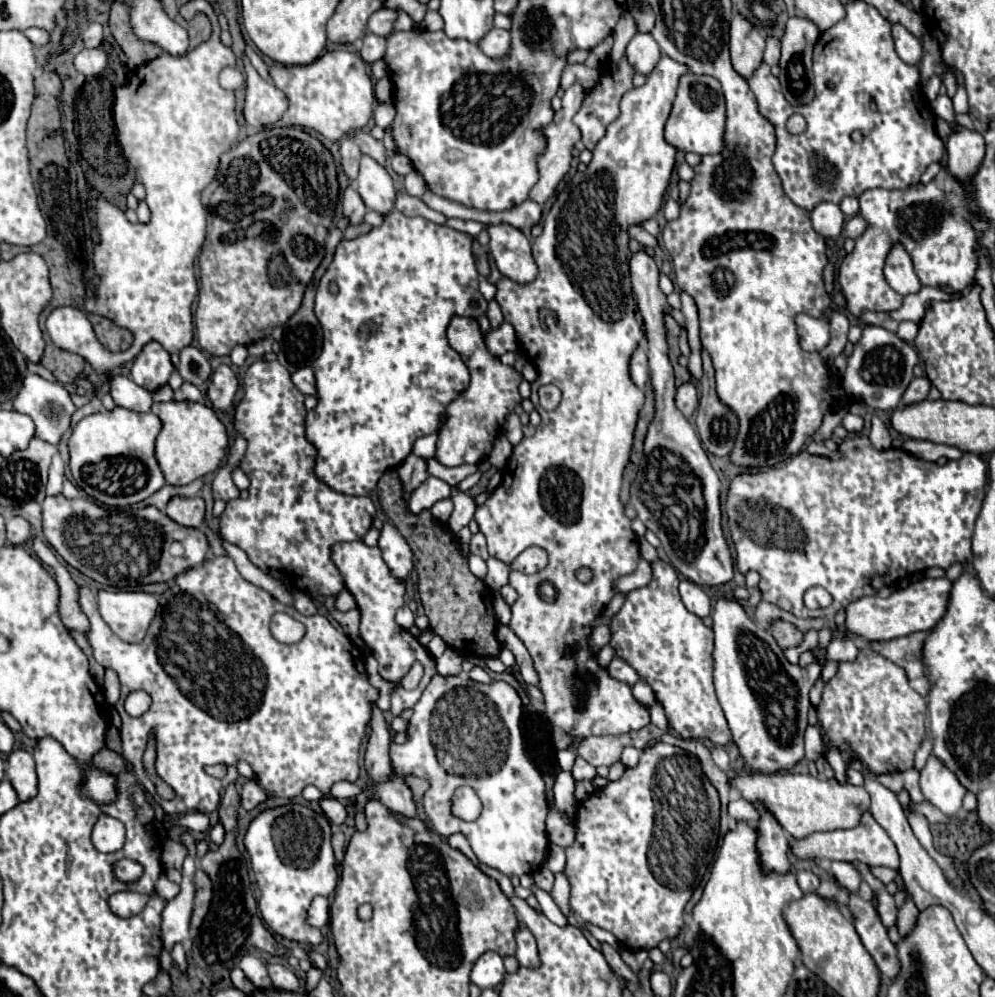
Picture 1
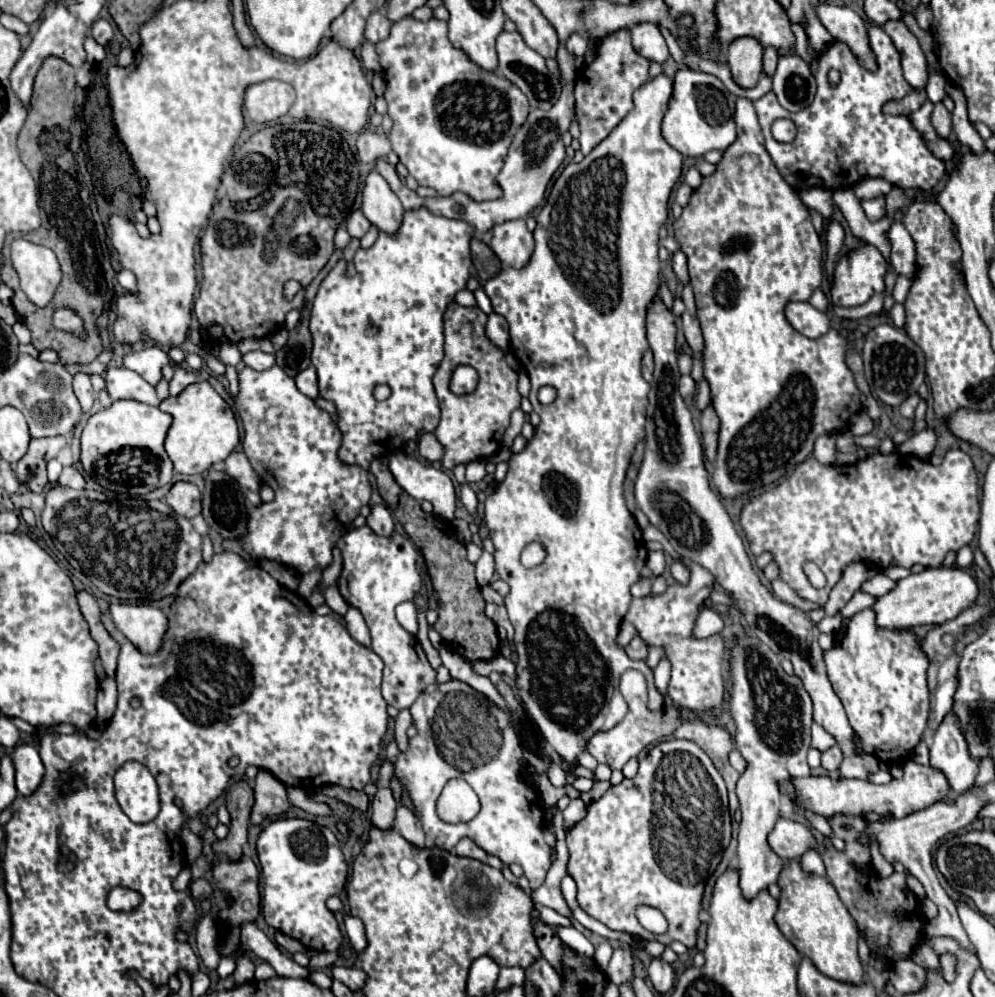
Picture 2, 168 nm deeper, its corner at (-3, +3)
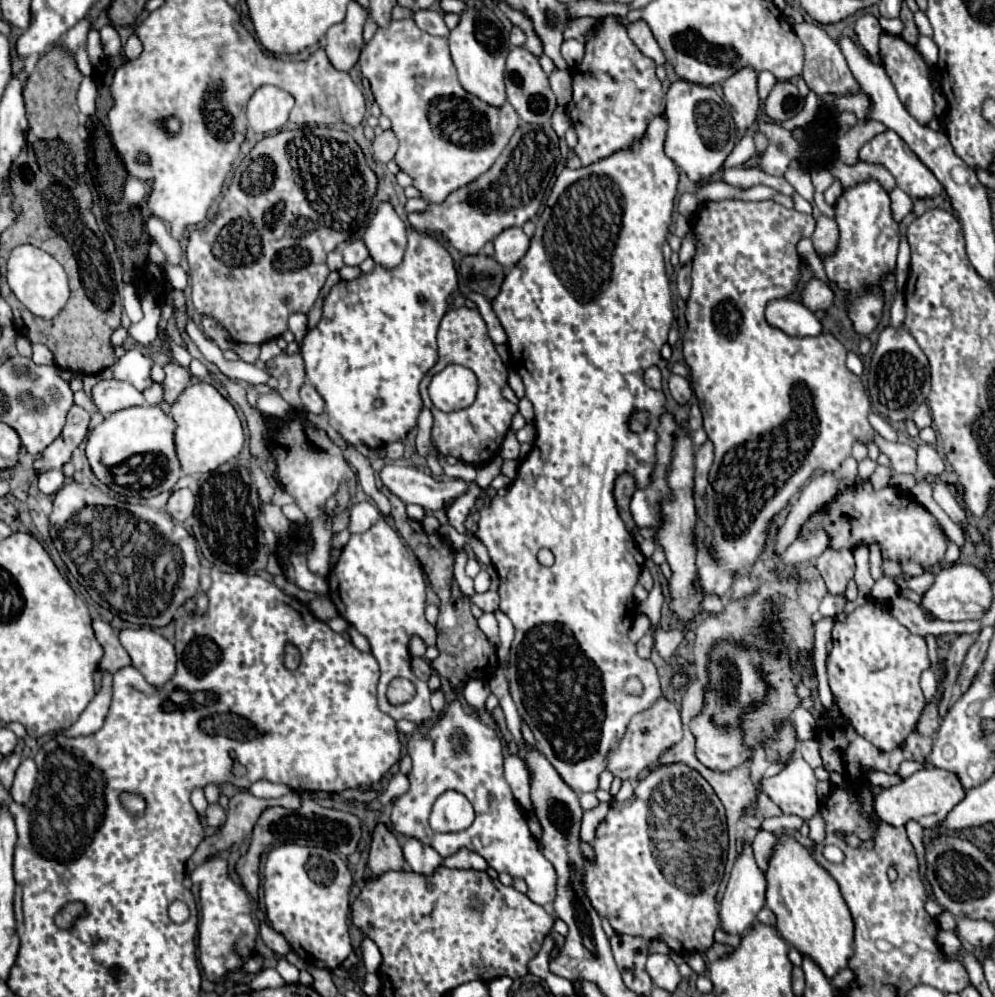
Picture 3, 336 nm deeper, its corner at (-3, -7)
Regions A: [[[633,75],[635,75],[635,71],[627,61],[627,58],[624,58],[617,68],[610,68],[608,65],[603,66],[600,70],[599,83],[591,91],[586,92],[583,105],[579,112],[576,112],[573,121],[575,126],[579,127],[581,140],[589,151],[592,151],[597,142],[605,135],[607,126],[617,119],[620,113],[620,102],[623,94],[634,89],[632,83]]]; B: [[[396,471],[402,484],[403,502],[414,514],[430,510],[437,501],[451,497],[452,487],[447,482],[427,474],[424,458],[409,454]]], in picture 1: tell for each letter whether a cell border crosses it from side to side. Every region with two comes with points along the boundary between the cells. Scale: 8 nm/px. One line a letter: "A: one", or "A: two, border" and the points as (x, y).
A: one
B: two, border (429, 475), (410, 494), (407, 500), (408, 506)

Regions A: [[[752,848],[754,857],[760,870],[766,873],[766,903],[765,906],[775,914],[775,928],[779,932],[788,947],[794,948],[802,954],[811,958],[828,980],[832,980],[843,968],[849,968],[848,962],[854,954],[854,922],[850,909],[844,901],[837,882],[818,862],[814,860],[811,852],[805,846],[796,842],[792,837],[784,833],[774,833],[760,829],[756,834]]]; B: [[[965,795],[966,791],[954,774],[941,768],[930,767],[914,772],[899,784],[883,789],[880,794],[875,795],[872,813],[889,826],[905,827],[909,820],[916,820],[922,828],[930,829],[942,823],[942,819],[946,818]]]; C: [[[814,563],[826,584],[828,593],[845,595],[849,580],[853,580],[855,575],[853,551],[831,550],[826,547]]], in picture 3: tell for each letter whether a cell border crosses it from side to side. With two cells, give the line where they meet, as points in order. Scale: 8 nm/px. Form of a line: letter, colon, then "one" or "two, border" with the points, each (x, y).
A: two, border (778, 834), (778, 840), (773, 848), (772, 856), (765, 871)
B: one
C: one

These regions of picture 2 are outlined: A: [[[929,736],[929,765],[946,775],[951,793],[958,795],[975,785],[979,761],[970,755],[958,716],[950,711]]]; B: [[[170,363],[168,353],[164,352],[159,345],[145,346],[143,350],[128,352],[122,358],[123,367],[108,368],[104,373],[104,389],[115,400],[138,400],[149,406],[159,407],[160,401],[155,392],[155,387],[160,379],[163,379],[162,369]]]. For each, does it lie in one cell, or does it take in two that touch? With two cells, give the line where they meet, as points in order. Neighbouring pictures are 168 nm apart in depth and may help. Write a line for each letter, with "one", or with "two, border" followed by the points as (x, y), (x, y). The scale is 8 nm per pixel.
A: one
B: two, border (122, 367), (135, 371), (154, 387)

